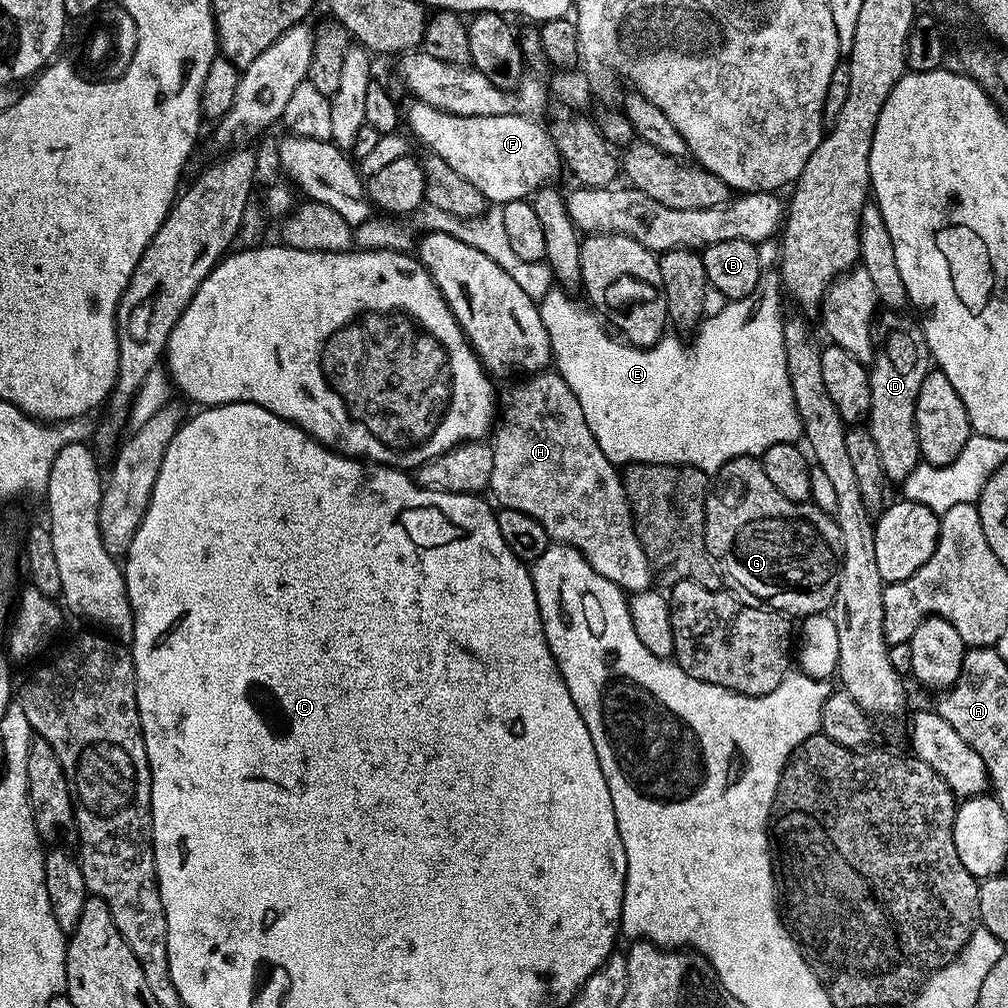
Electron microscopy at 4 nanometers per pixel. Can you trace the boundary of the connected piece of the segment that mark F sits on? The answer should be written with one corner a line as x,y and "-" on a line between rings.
412,102
408,112
406,108
406,124
412,127
411,135
421,140
428,152
440,156
451,169
466,178
484,196
485,201
493,205
503,206
515,200
528,200
533,192
547,185
562,172
562,161
556,144
552,140
551,131
539,124
539,119
519,114
511,116
459,116
438,110
429,104

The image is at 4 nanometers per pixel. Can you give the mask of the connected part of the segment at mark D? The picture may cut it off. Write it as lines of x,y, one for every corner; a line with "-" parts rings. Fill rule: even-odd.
884,310
875,317
872,337
872,359
868,368
870,382
870,410
866,427
878,446
878,458
882,458
882,470
889,481
902,482
922,463
918,434
916,433
916,403
918,390
922,390
922,378
930,371
930,353
923,327
903,311

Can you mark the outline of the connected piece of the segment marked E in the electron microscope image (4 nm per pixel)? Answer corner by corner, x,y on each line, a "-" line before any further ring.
553,286
548,294
538,301
542,322
546,326
546,334
550,334
555,371
559,372
560,377
566,382
566,386
570,386
570,390
574,390
574,398
578,398
578,406
582,406
582,414
586,414
586,426
590,426
590,434
594,434
602,454
606,454
606,458
611,464
617,466
629,464
695,464
708,470
719,470
723,464
739,456
760,458
763,457
765,450
770,446
796,444
801,439
800,415
794,406
794,394
790,390
790,378
786,370
786,350
782,338
784,322
781,313
771,312
770,309
764,308
767,306
768,300
760,295
759,291
751,292
746,298
725,303
723,305
725,308
718,309
713,316
711,313
695,329
694,335
696,337
693,338
692,344
684,345
678,337
665,334
658,343
649,348
634,348
631,344
621,342
619,339
616,339
617,341
611,340
600,329
601,321
583,303
581,303
582,305
572,304
571,298
568,297
571,295
566,294
565,289
559,286

